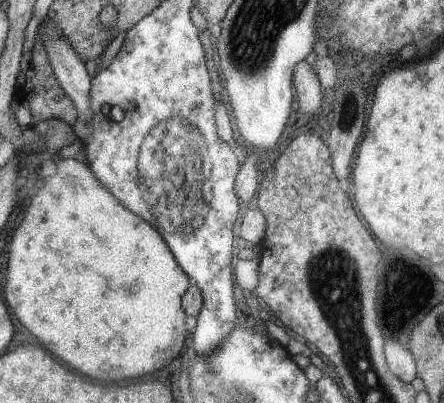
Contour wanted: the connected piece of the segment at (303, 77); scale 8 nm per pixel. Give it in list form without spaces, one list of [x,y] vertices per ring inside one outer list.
[[[306,59],[301,60],[294,67],[294,88],[300,110],[308,117],[312,117],[321,108],[323,87],[318,81],[316,71],[308,65]]]

